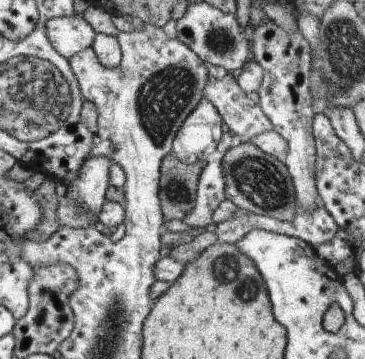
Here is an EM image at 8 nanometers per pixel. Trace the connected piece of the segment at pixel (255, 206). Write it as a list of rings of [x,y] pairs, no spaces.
[[[237,140],[222,159],[225,197],[241,211],[269,215],[281,221],[291,221],[295,213],[295,190],[287,166],[276,157],[259,149],[252,141]]]

